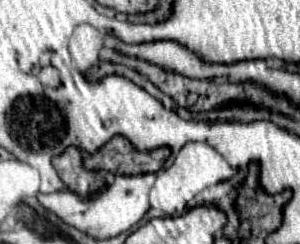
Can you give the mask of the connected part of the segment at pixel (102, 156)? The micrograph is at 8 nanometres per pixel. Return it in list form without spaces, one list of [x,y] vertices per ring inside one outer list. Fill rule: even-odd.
[[[112,136],[96,154],[90,154],[88,160],[92,168],[104,168],[114,174],[146,174],[156,172],[168,156],[168,146],[140,152],[124,136]]]

